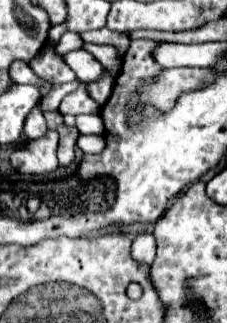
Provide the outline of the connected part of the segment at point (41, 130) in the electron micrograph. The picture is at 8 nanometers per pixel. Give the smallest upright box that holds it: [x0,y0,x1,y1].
[24,105,48,139]

